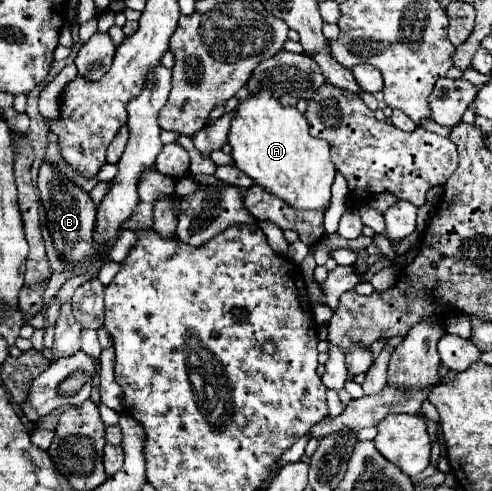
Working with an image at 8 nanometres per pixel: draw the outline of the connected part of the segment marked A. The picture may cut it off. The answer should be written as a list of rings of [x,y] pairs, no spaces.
[[[267,95],[247,97],[237,105],[237,115],[229,129],[229,145],[233,147],[231,157],[235,165],[273,197],[301,211],[329,209],[331,185],[335,179],[329,145],[309,135],[307,119],[295,107],[283,107],[275,97]]]

